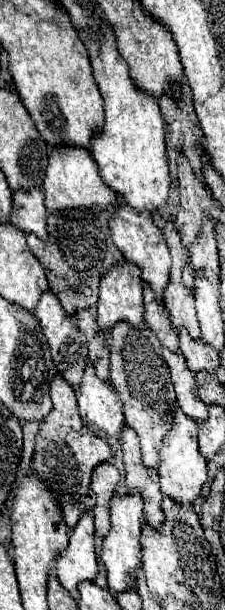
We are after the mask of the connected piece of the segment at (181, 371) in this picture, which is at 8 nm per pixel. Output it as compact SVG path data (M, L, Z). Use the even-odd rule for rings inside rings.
M163 349L163 357L171 369L177 403L183 409L183 413L195 421L207 419L207 405L201 403L201 399L197 395L195 375L189 371L189 367L185 367L185 357L181 353L173 353L169 349Z

